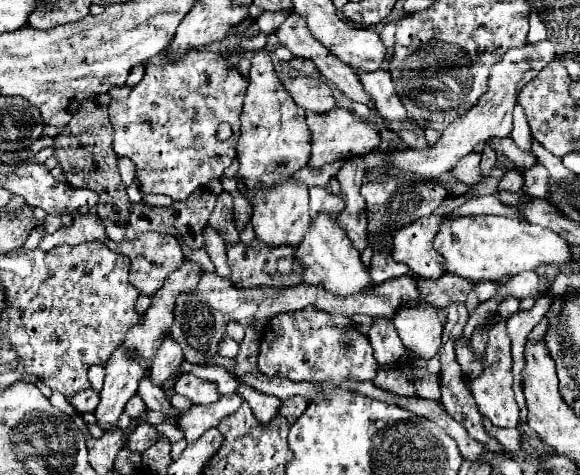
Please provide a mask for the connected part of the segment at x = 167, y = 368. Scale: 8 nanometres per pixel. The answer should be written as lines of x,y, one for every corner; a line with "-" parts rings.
166,337
154,357
154,363
148,371
148,377
152,377
154,385
160,385
164,387
164,383
172,377
178,375
180,371
180,365
182,365
184,357
182,357
182,351
180,351
180,345
176,345
170,337

